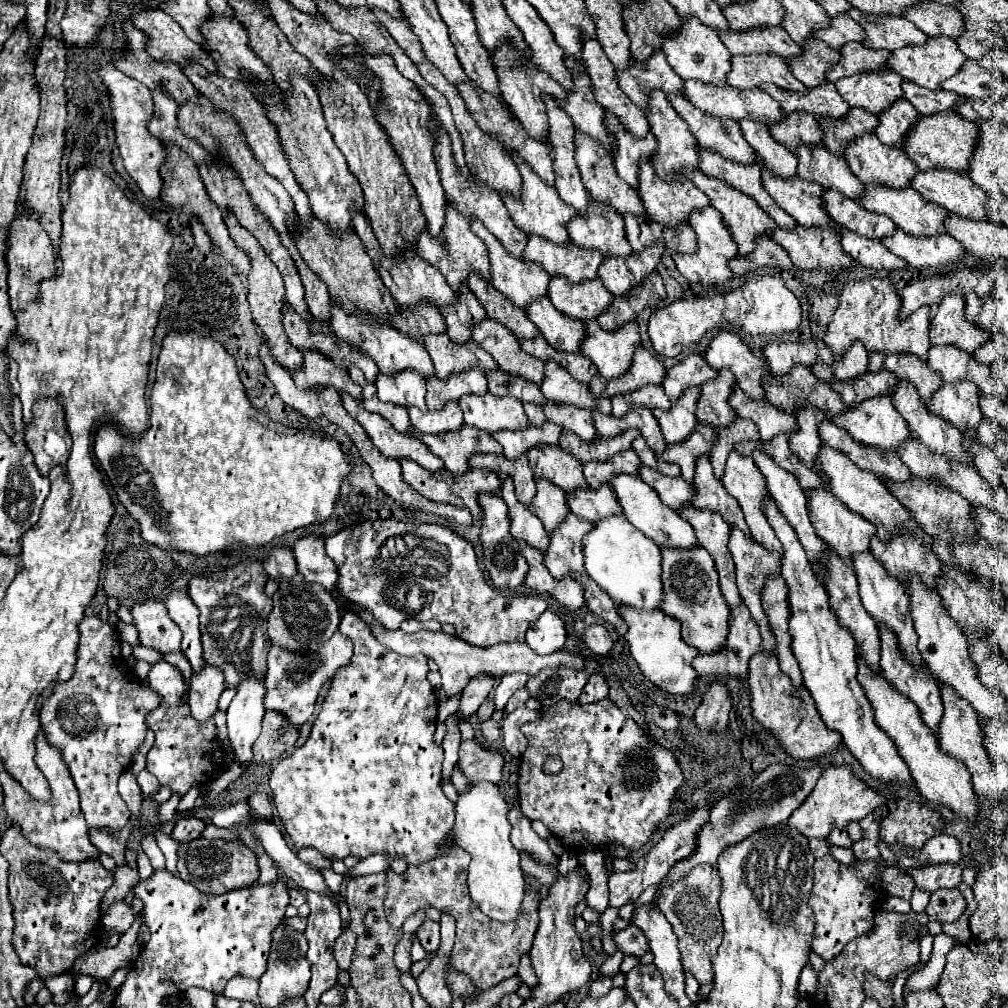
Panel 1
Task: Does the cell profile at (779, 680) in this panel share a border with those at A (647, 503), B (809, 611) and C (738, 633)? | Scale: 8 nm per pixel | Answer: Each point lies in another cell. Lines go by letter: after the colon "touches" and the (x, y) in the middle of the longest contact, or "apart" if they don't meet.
A: apart
B: touches (820, 714)
C: touches (748, 662)

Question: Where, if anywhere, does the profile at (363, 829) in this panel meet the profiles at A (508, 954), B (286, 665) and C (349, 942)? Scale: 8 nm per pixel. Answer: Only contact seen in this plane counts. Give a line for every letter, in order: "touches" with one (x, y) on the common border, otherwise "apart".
A: touches (433, 857)
B: touches (352, 654)
C: apart

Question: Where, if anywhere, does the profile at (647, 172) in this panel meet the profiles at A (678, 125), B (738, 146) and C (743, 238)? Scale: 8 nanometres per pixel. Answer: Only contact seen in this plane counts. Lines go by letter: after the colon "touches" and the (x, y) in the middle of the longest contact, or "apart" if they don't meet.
A: touches (660, 176)
B: apart
C: touches (698, 189)

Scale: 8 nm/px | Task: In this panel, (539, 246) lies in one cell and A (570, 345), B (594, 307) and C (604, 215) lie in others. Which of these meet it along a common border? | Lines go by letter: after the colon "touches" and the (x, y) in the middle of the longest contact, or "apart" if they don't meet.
A: apart
B: touches (573, 282)
C: touches (586, 248)

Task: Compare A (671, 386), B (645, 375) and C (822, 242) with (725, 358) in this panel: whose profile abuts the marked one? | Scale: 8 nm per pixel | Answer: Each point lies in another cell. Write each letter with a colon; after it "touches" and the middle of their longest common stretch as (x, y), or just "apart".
A: touches (708, 364)
B: apart
C: apart

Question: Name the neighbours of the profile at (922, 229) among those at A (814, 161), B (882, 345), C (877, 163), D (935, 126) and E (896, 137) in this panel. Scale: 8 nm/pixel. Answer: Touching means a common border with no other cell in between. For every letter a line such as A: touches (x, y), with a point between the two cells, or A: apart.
A: touches (863, 193)
B: apart
C: touches (886, 186)
D: apart
E: apart

